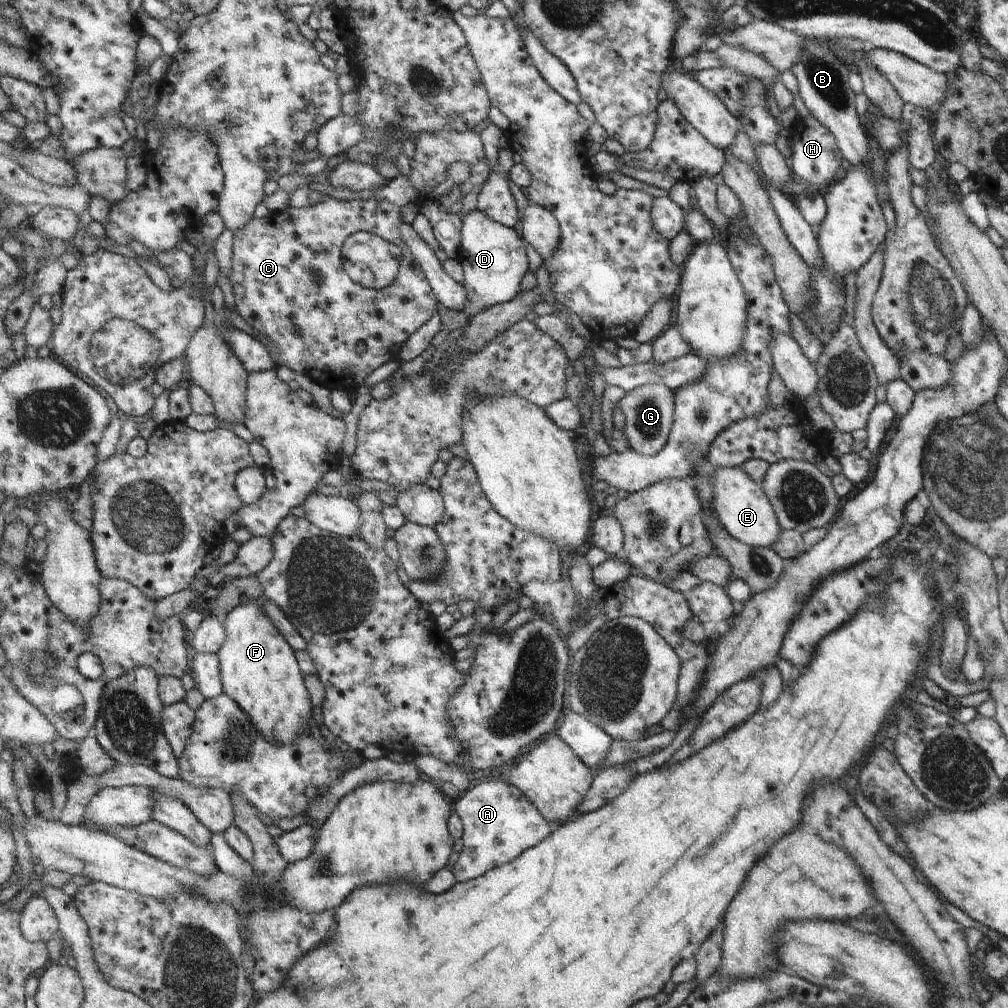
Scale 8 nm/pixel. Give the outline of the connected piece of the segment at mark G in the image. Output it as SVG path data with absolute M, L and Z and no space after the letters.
M663 384L643 385L626 393L617 402L617 406L626 416L624 435L638 453L652 457L659 454L667 446L673 423L676 419L675 391Z

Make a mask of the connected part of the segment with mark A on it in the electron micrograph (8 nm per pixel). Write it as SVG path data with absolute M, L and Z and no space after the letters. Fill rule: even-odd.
M505 777L498 780L481 782L468 793L461 795L455 803L455 812L463 822L462 851L453 860L453 874L459 883L466 883L471 879L479 878L486 872L497 867L512 863L519 858L527 849L541 844L554 830L547 822L546 817L529 800L528 796L513 784L509 784Z

